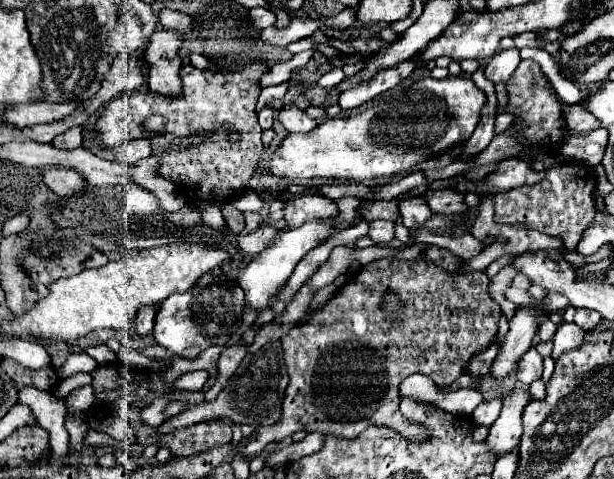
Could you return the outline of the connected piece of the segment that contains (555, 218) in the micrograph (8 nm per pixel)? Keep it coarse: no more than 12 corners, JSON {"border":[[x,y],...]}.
{"border":[[554,164],[534,186],[494,196],[498,224],[574,250],[598,214],[596,170]]}

